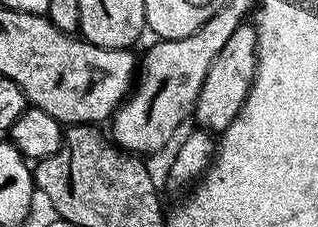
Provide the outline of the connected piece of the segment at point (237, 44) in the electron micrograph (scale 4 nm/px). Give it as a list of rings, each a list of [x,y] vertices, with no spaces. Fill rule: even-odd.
[[[246,24],[235,28],[235,36],[231,36],[231,40],[227,40],[227,45],[220,50],[219,56],[215,56],[215,60],[211,60],[211,68],[207,68],[207,80],[203,80],[203,88],[199,88],[199,96],[197,97],[197,103],[193,106],[193,113],[191,115],[192,121],[197,121],[196,124],[202,131],[208,132],[223,132],[228,126],[233,123],[235,116],[239,116],[239,112],[243,108],[243,104],[247,100],[249,95],[249,89],[253,83],[253,77],[255,76],[255,68],[257,67],[257,28],[256,25]]]

